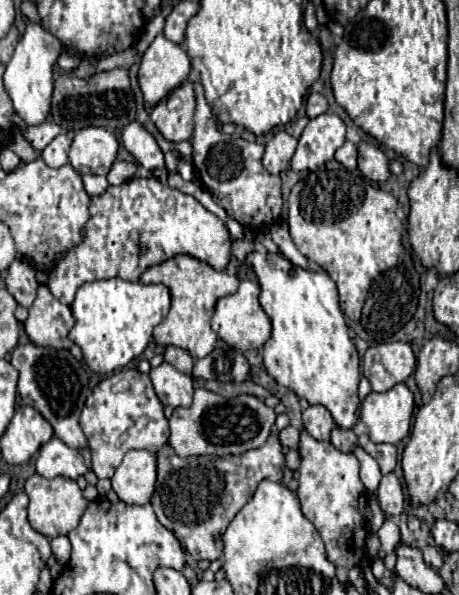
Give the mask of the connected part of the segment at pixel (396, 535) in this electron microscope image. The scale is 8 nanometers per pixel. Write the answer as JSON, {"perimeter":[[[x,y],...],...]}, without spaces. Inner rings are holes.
{"perimeter":[[[384,520],[382,528],[380,528],[380,542],[382,542],[382,546],[380,546],[378,558],[384,560],[384,556],[392,552],[396,542],[400,542],[400,530],[392,520]]]}

